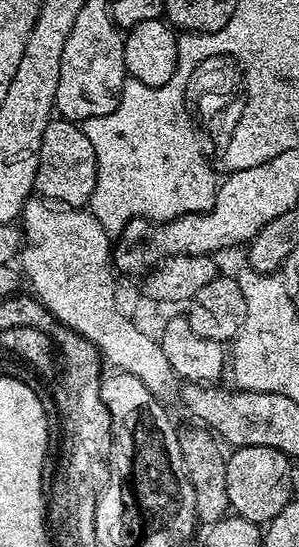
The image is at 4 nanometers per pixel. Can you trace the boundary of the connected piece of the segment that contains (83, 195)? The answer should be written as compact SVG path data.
M51 119L42 136L38 152L38 174L34 177L34 189L43 198L68 206L85 206L94 192L97 181L95 149L85 130L75 122L65 119Z

